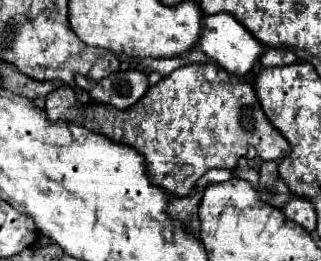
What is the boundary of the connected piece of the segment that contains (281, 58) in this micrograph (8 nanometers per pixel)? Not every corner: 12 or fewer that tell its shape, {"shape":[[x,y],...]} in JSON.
{"shape":[[269,48],[261,56],[261,64],[285,66],[297,62],[297,56],[289,50]]}

